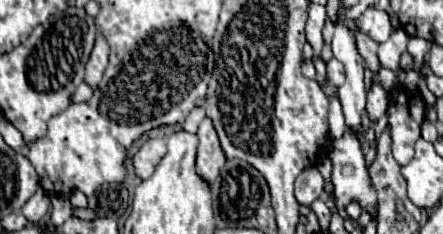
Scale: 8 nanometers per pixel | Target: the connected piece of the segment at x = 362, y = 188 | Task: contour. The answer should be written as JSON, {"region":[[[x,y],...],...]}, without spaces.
{"region":[[[346,130],[346,134],[340,140],[332,140],[328,156],[332,160],[332,196],[336,198],[336,206],[342,208],[350,200],[358,200],[362,210],[374,214],[376,192],[370,186],[364,152],[354,134]]]}

